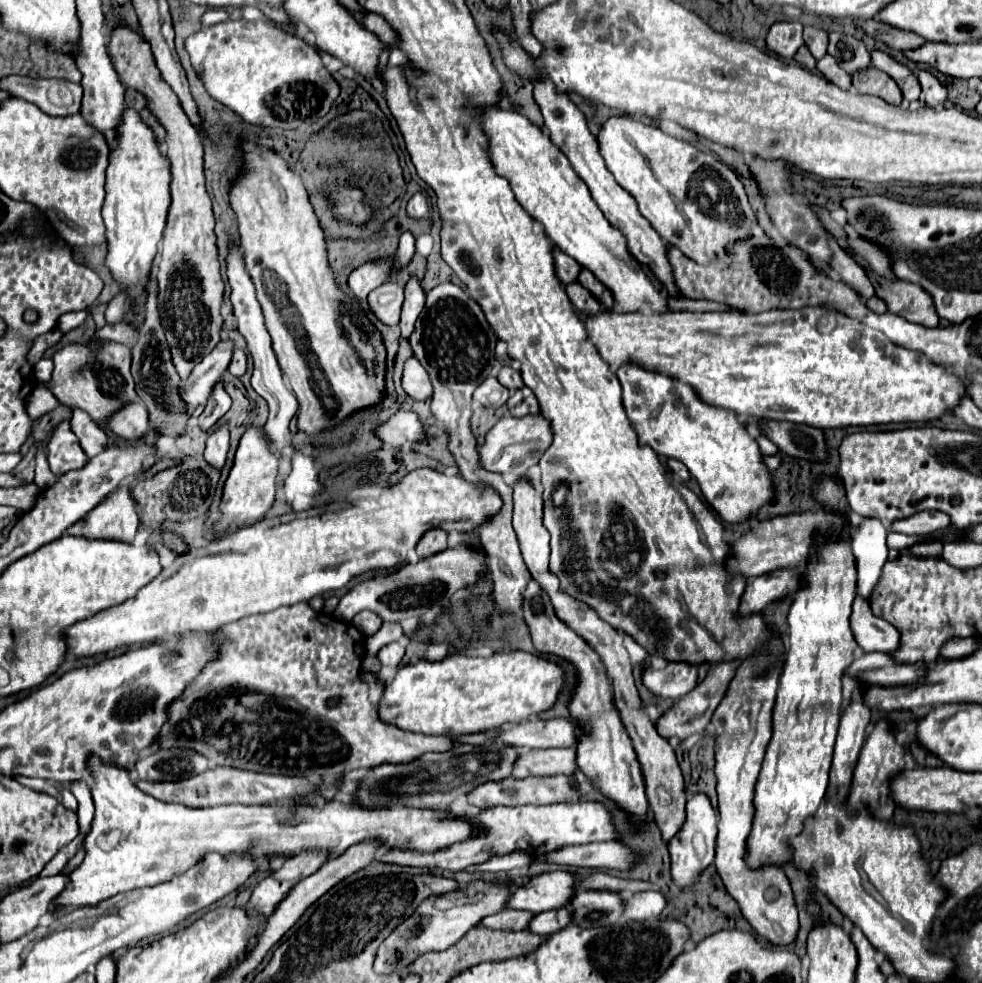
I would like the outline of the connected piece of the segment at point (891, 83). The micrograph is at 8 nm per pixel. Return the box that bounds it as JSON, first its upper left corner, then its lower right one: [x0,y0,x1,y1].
[852,67,902,105]

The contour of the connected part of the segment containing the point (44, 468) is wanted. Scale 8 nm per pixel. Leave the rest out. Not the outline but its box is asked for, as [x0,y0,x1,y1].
[34,443,56,491]

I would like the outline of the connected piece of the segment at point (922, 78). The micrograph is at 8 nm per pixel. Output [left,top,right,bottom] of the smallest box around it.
[916,69,946,109]

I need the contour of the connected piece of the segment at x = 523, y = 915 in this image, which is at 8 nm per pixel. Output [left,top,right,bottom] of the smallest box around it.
[480,909,536,931]

